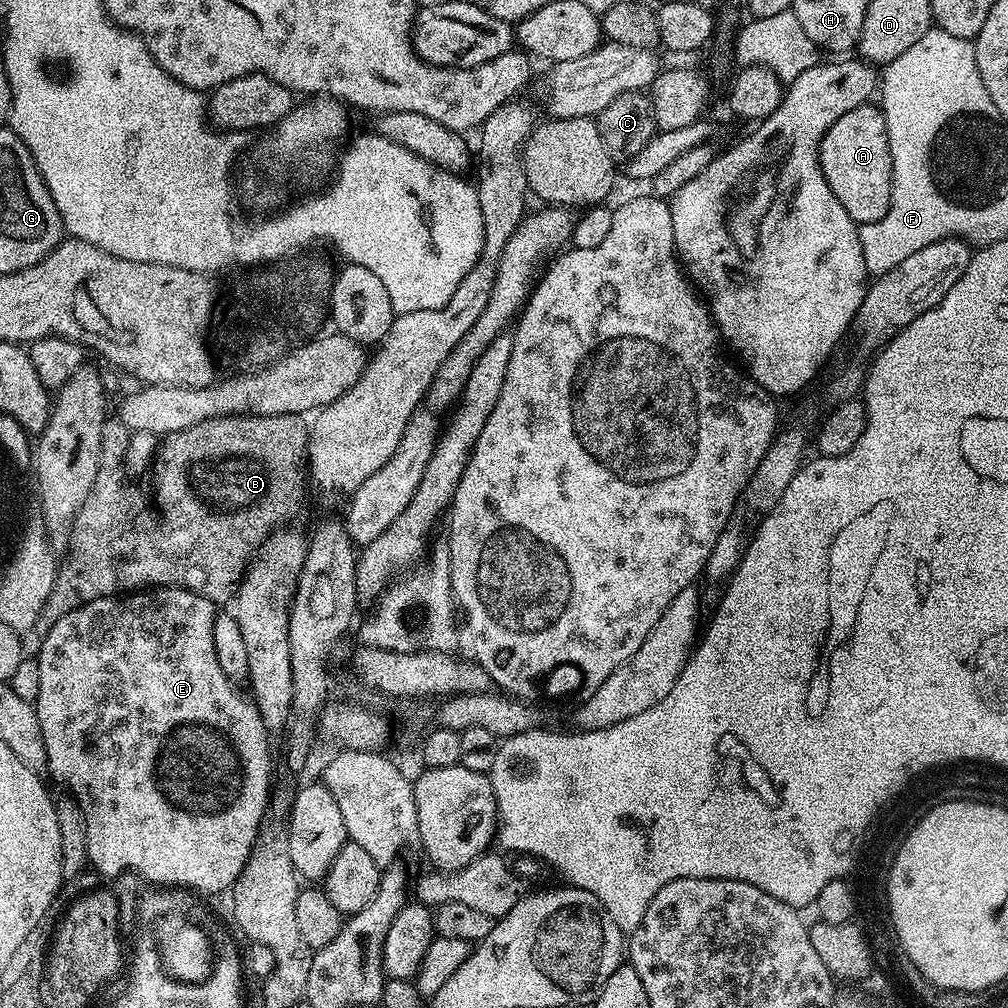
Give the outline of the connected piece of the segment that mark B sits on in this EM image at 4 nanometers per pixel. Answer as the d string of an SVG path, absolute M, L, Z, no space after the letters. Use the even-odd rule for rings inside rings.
M223 416L163 437L154 457L160 524L136 528L136 500L124 481L124 451L128 449L130 433L119 418L105 420L94 486L72 519L66 555L56 569L54 586L50 598L46 598L40 620L36 627L21 635L25 657L32 658L39 653L42 634L48 631L49 624L103 596L131 594L149 586L183 586L213 602L231 601L264 539L277 531L283 520L290 519L304 500L308 428L302 421L300 416Z

